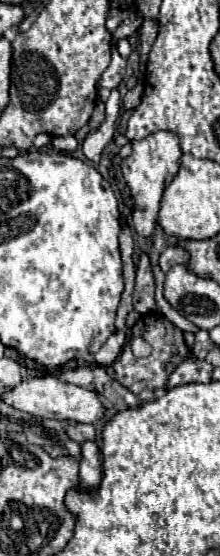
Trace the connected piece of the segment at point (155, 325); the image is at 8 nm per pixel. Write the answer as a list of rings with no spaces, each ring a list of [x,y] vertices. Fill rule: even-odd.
[[[158,311],[142,315],[142,319],[132,327],[132,337],[138,337],[138,335],[144,337],[150,345],[154,345],[154,353],[150,357],[136,359],[130,353],[130,347],[126,347],[122,351],[122,355],[118,357],[116,365],[112,365],[112,367],[106,369],[110,373],[110,377],[114,377],[122,385],[126,385],[126,389],[130,389],[134,395],[138,395],[144,389],[164,389],[170,373],[190,355],[190,349],[184,343],[182,331],[174,323],[170,323],[162,313],[158,313]]]

